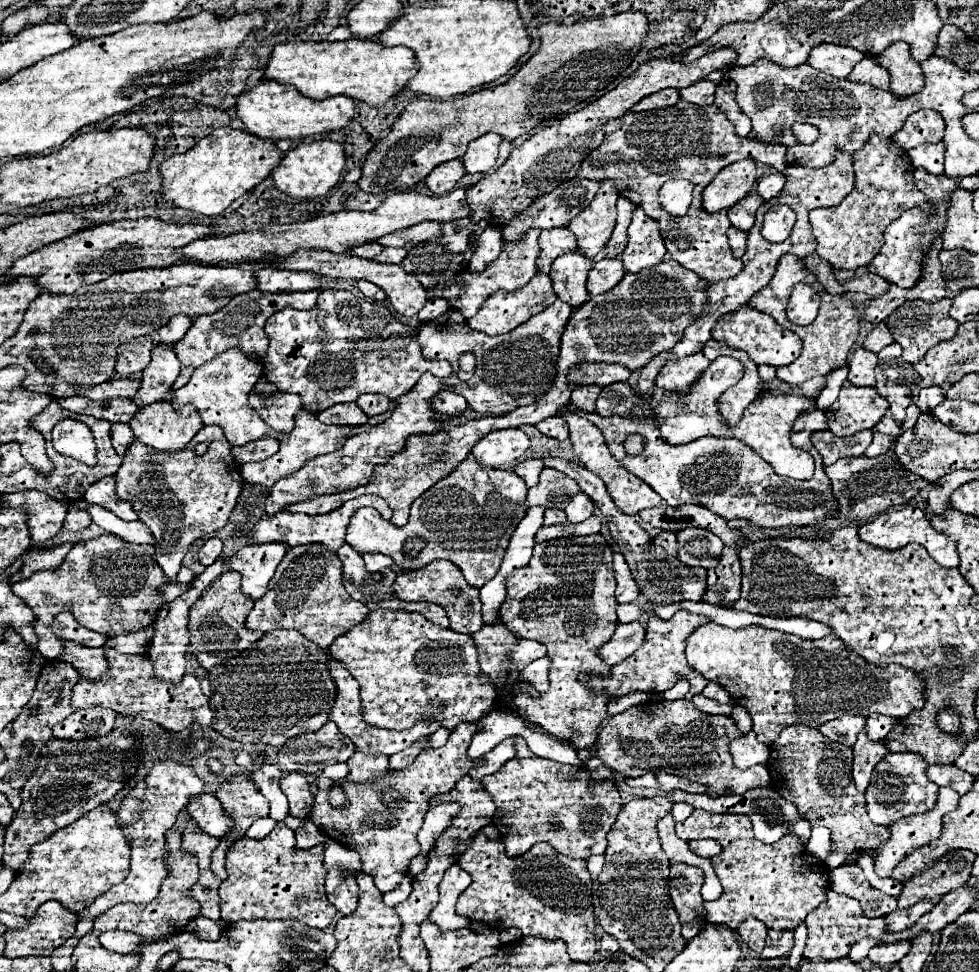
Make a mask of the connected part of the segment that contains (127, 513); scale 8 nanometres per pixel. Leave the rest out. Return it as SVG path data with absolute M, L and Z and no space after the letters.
M107 476L103 480L97 480L97 484L91 484L91 488L87 488L87 492L85 492L85 500L89 504L99 504L99 506L111 510L121 520L137 520L137 514L131 508L131 504L123 502L117 496L115 478L113 476Z

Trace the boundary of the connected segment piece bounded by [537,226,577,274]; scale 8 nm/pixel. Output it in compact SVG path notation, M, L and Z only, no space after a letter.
M553 228L553 230L543 230L539 234L539 246L541 246L541 256L537 260L537 272L541 274L549 274L551 262L567 252L567 250L577 250L577 242L575 236L571 236L571 232L567 228Z

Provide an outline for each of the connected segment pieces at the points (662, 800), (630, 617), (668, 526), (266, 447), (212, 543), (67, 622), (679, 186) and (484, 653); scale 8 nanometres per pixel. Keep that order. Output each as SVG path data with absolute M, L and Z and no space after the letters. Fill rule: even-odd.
M665 796L633 798L621 808L611 832L607 834L609 844L605 852L605 866L597 876L601 882L599 924L629 956L641 950L659 950L667 946L679 954L687 946L669 898L669 862L657 836L657 822L671 812L671 808L673 802ZM649 862L657 862L661 866L651 866Z
M619 604L617 616L619 616L619 622L635 622L641 616L641 608L637 604Z
M667 504L647 508L641 512L641 518L649 522L655 528L661 530L683 530L683 528L707 528L709 532L715 532L725 544L731 544L731 548L737 546L745 536L739 528L731 526L725 518L717 516L715 512L697 506L697 504L681 504L675 508L669 508Z
M263 436L257 442L249 442L245 446L233 446L231 454L239 464L245 462L257 462L257 460L265 460L269 456L273 456L279 450L279 442L275 438Z
M207 538L205 540L205 544L201 546L201 550L199 550L199 562L203 564L203 566L211 566L217 558L219 558L219 554L221 554L221 548L223 548L223 542L221 542L221 538Z
M63 610L63 612L59 612L59 614L53 618L51 630L53 630L53 634L55 634L57 638L73 640L73 642L77 642L77 644L93 646L93 648L95 648L95 646L103 646L105 640L107 640L107 636L103 636L103 634L99 634L99 632L91 632L91 630L79 626L79 624L73 620L73 616L71 616L69 610Z
M669 180L661 188L659 204L667 214L685 214L691 206L691 184L689 184L689 180Z
M499 620L493 622L493 624L485 624L481 626L479 632L471 634L475 646L477 646L477 652L479 652L479 668L491 678L495 690L497 690L497 698L495 698L495 704L493 708L511 708L513 712L513 700L515 696L519 694L527 694L531 698L535 698L539 692L527 682L527 684L519 684L519 672L531 664L533 660L545 656L545 648L543 644L535 642L535 640L519 640L519 636L511 636L511 630Z

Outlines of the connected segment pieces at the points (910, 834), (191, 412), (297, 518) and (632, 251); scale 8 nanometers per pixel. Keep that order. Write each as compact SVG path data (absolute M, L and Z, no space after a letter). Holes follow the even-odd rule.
M939 788L937 804L935 804L927 814L923 814L923 816L907 816L907 818L903 818L903 820L897 820L895 824L887 826L889 832L891 832L891 836L885 840L885 844L881 844L879 848L875 848L875 852L871 852L871 856L877 860L877 862L875 862L875 872L877 872L881 878L891 876L893 868L899 864L899 860L901 860L903 856L907 856L909 852L913 852L913 850L919 848L919 846L923 846L923 844L939 838L941 818L943 818L947 812L951 812L951 810L957 808L959 798L961 798L961 796L959 796L955 790L951 790L951 788Z
M169 388L163 400L153 402L149 406L139 406L139 412L135 412L133 420L129 422L135 438L141 440L143 444L155 448L155 450L183 450L193 440L193 436L203 428L203 422L201 422L201 418L199 418L199 414L197 414L195 408L185 406L179 412L175 412L171 408L171 396L173 396L173 392L175 390ZM191 416L195 416L195 422L191 422Z
M359 496L349 500L347 504L343 504L341 508L323 514L323 516L307 516L307 514L291 514L291 512L279 512L279 516L261 516L253 528L251 528L251 540L255 544L263 544L263 542L285 542L287 546L299 546L299 544L311 544L311 542L319 542L323 546L327 546L331 552L337 552L341 548L341 544L345 542L345 530L347 524L351 520L351 516L361 508L361 506L375 506L375 510L383 516L383 518L391 518L391 508L387 506L387 502L383 502L379 496Z
M635 208L627 234L627 246L619 254L627 272L637 274L663 260L667 250L659 232L659 222L649 218L641 208Z

